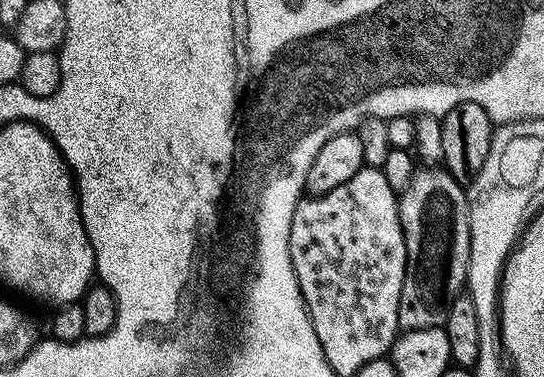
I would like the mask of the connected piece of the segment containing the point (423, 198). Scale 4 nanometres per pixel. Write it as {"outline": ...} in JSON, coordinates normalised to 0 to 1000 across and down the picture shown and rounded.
{"outline":[[[820,446],[765,448],[748,504],[732,517],[733,581],[744,626],[744,743],[733,798],[733,873],[772,875],[814,865],[825,838],[825,817],[840,785],[853,777],[858,759],[858,724],[866,698],[866,586],[858,504]]]}

